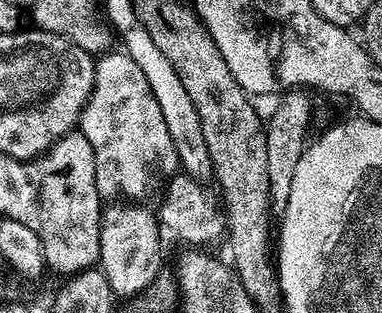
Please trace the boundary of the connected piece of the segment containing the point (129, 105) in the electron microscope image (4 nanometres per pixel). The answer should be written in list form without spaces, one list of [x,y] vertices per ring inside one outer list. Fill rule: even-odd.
[[[107,51],[97,58],[94,62],[94,86],[92,91],[88,95],[86,105],[82,109],[82,116],[80,118],[80,132],[86,136],[88,143],[92,143],[92,151],[94,152],[94,162],[96,163],[96,187],[98,188],[98,194],[104,199],[116,199],[120,193],[124,193],[125,198],[128,199],[142,199],[138,197],[150,197],[154,192],[161,190],[163,186],[169,182],[170,178],[175,173],[179,172],[180,162],[178,159],[178,148],[175,147],[174,141],[168,133],[168,126],[164,123],[163,112],[160,111],[160,106],[156,101],[156,95],[152,93],[151,87],[148,85],[148,79],[144,77],[140,68],[136,63],[129,58],[126,52]]]

